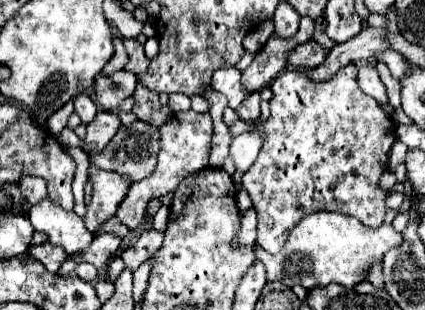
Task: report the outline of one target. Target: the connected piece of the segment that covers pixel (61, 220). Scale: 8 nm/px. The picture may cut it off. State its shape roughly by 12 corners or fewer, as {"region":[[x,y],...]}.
{"region":[[47,198],[29,210],[35,230],[69,256],[93,242],[75,212]]}

